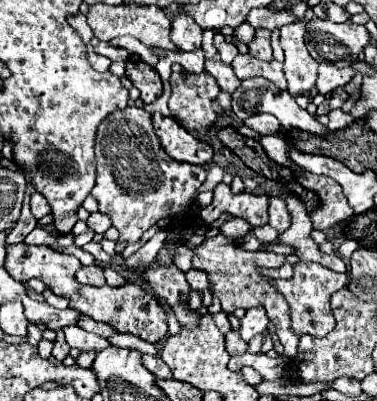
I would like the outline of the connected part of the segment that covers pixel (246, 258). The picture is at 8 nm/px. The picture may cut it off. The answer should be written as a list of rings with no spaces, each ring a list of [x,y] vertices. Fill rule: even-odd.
[[[218,234],[214,238],[206,238],[198,248],[194,248],[194,260],[192,266],[206,270],[208,272],[208,280],[216,292],[216,296],[222,302],[222,310],[226,312],[234,312],[236,308],[252,308],[252,306],[264,306],[268,312],[268,318],[274,320],[276,326],[280,326],[280,334],[278,340],[284,346],[284,358],[288,358],[286,362],[296,360],[296,352],[298,352],[298,336],[290,330],[290,314],[288,314],[288,304],[286,300],[266,282],[268,278],[262,276],[256,266],[266,266],[266,268],[278,268],[284,264],[284,256],[282,254],[274,254],[268,250],[262,252],[246,252],[240,248],[238,242]]]

